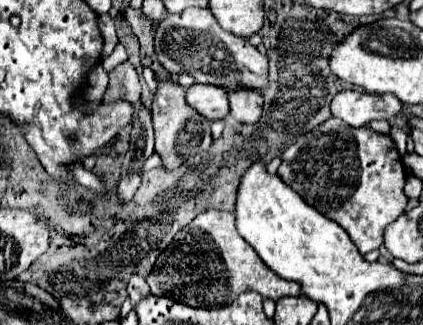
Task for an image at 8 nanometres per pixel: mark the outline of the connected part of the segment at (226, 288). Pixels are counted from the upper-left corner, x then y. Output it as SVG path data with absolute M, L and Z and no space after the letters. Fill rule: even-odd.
M225 210L201 212L189 226L185 226L159 256L147 284L151 294L167 296L193 308L227 306L247 290L255 290L263 298L271 300L301 294L301 284L283 280L269 270L269 266L265 266L259 254L239 236L233 212Z

